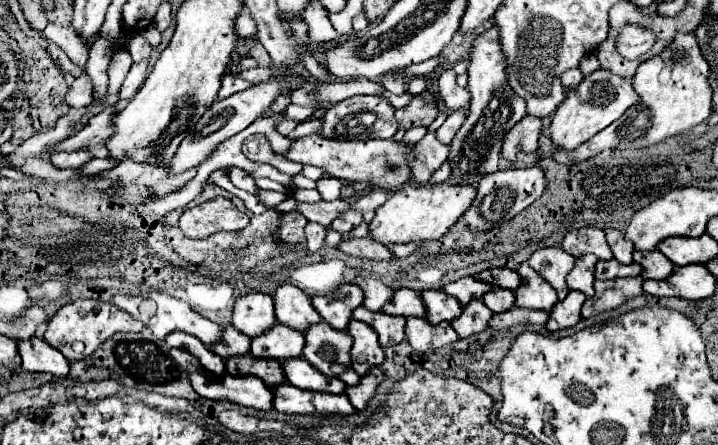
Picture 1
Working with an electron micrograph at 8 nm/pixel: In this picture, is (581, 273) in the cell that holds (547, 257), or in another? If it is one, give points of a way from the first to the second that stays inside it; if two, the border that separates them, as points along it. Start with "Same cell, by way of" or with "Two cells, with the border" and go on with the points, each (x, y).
Two cells, with the border (571, 291), (567, 289), (566, 276), (570, 273), (570, 270), (572, 270), (572, 268), (574, 268), (574, 266), (576, 265), (576, 259)

